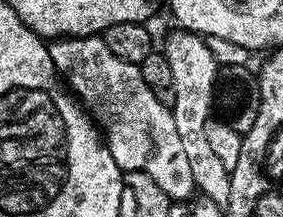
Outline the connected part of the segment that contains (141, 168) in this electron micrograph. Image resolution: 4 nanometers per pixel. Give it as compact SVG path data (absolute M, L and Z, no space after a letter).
M100 35L63 36L54 39L49 44L49 53L51 62L63 77L64 83L71 89L72 95L88 109L92 119L99 125L105 145L111 150L111 158L115 158L122 173L151 174L155 183L169 195L170 201L188 201L194 195L195 189L191 178L191 165L187 163L183 142L179 142L179 130L175 130L175 118L171 109L163 106L163 102L159 102L159 98L149 89L147 82L143 82L140 67L131 62L123 62L123 58L115 58L115 54L107 50Z

